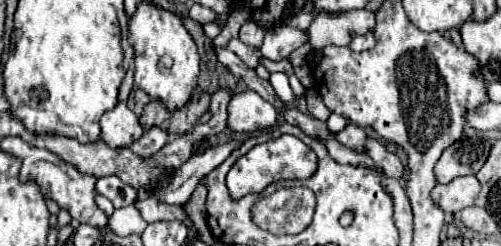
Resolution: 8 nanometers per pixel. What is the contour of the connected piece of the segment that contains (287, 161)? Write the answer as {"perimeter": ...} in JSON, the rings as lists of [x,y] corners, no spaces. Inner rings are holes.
{"perimeter":[[[282,135],[274,141],[262,143],[252,147],[246,155],[242,155],[228,171],[226,183],[230,189],[230,195],[234,199],[240,199],[248,193],[260,193],[266,185],[280,181],[280,179],[306,179],[316,171],[316,155],[314,151],[302,143],[298,137],[292,135]]]}

